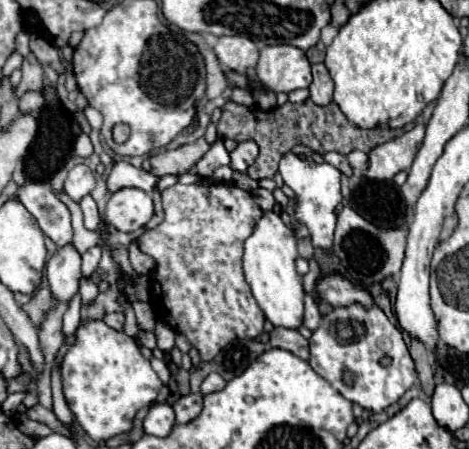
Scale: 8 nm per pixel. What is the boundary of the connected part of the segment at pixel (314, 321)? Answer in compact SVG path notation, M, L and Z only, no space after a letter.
M306 295L304 297L304 303L306 303L306 309L304 309L304 325L310 329L310 331L314 331L316 327L318 327L318 323L320 323L320 311L318 311L318 305L314 303L314 297L312 295Z

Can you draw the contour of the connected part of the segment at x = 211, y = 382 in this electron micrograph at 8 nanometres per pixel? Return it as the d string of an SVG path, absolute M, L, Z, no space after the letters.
M210 373L206 379L204 379L204 383L202 383L202 395L206 395L206 393L214 393L214 391L220 391L222 387L226 385L226 381L218 375L218 373Z

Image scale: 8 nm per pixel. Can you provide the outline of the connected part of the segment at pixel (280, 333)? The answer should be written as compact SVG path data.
M274 327L270 333L270 347L286 349L300 359L308 359L308 341L296 329Z

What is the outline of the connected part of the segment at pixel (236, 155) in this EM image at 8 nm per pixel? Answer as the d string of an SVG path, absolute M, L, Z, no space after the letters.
M242 141L232 153L230 153L230 167L234 171L246 173L246 169L254 163L258 155L258 145L254 141Z

